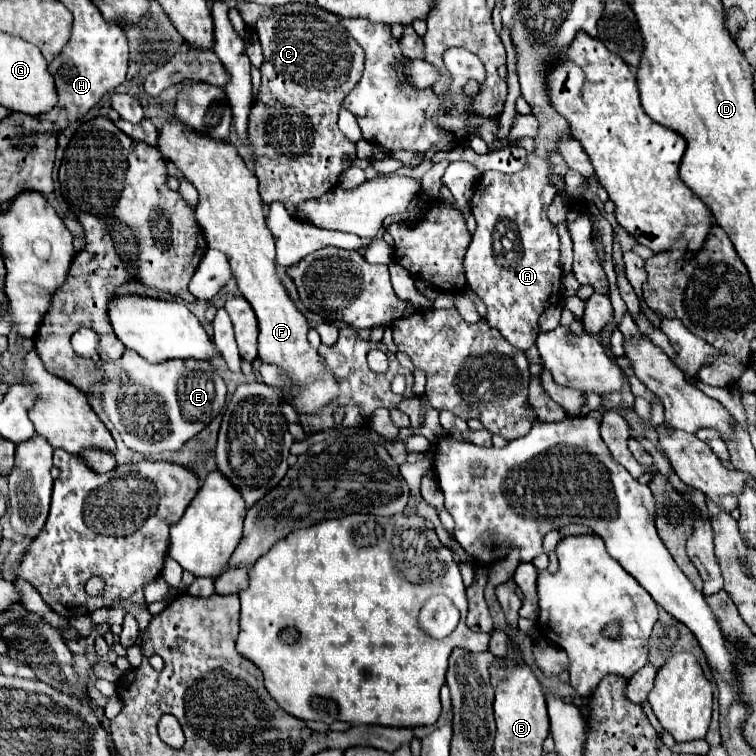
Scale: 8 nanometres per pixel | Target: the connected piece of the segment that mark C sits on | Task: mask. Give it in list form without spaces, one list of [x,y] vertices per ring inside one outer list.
[[[288,4],[288,6],[278,6],[274,8],[274,14],[272,18],[268,20],[260,20],[256,24],[256,32],[258,32],[258,38],[260,38],[260,44],[262,44],[262,52],[264,52],[264,62],[260,66],[260,74],[262,74],[262,84],[260,84],[260,90],[258,90],[258,100],[256,104],[252,106],[252,112],[250,112],[250,124],[248,124],[248,138],[256,150],[256,178],[260,182],[260,198],[266,202],[266,204],[272,204],[272,202],[282,202],[284,208],[288,210],[288,214],[296,214],[298,212],[298,206],[306,200],[314,200],[314,198],[320,198],[324,196],[328,190],[336,188],[336,182],[338,182],[338,176],[346,170],[346,166],[350,166],[356,158],[356,144],[350,142],[338,128],[336,124],[336,118],[338,118],[338,110],[346,98],[346,94],[358,84],[360,76],[362,76],[362,70],[364,70],[364,50],[356,44],[356,40],[340,26],[338,22],[338,16],[336,14],[328,14],[326,10],[320,10],[318,6],[308,6],[308,4]]]

